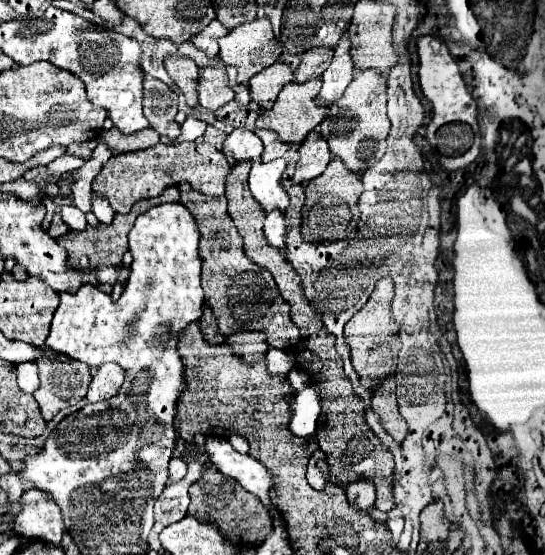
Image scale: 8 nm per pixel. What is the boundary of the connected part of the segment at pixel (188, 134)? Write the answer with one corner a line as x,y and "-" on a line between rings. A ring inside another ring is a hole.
191,115
191,117
187,117
187,123
183,125
183,133
179,135
179,139
173,141
173,139
167,139
167,137
161,137
161,141
167,143
167,145
175,145
175,143
181,143
181,141
195,141
197,137
201,137
205,133
205,127
207,127
205,121

